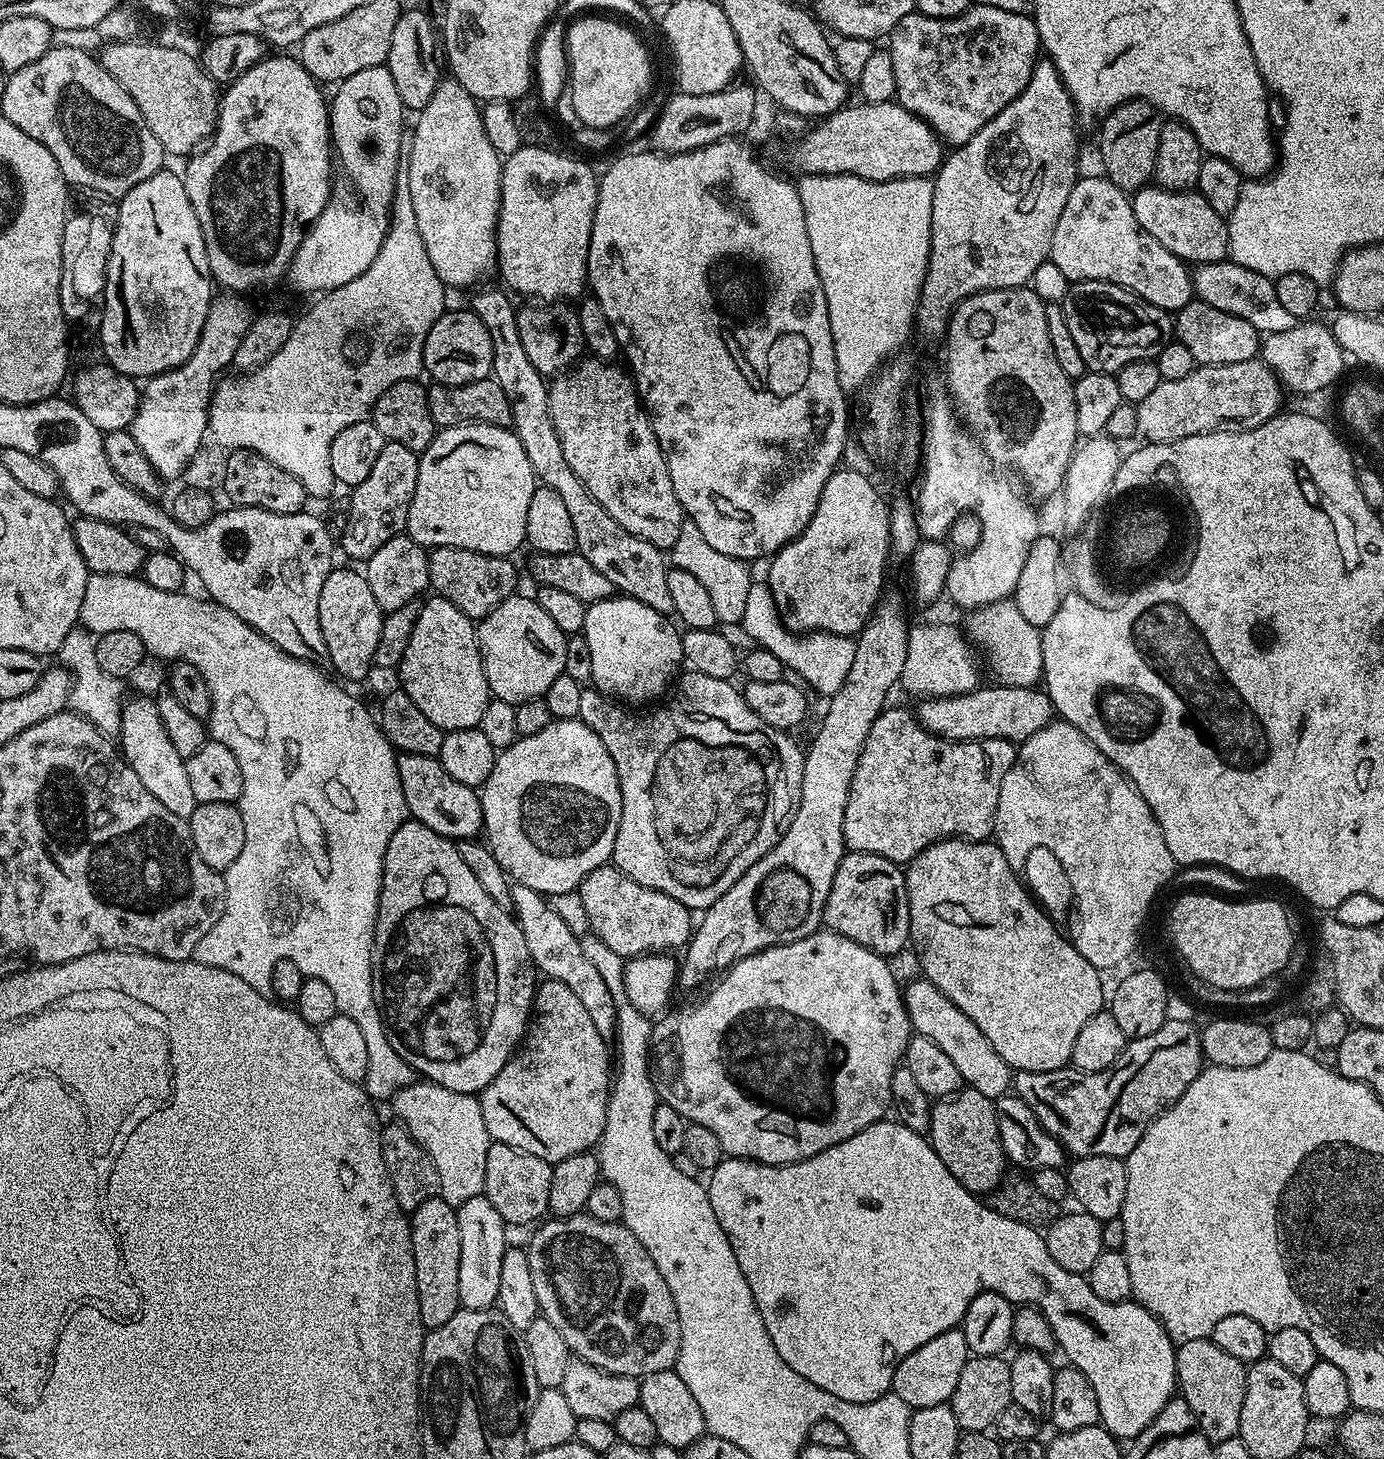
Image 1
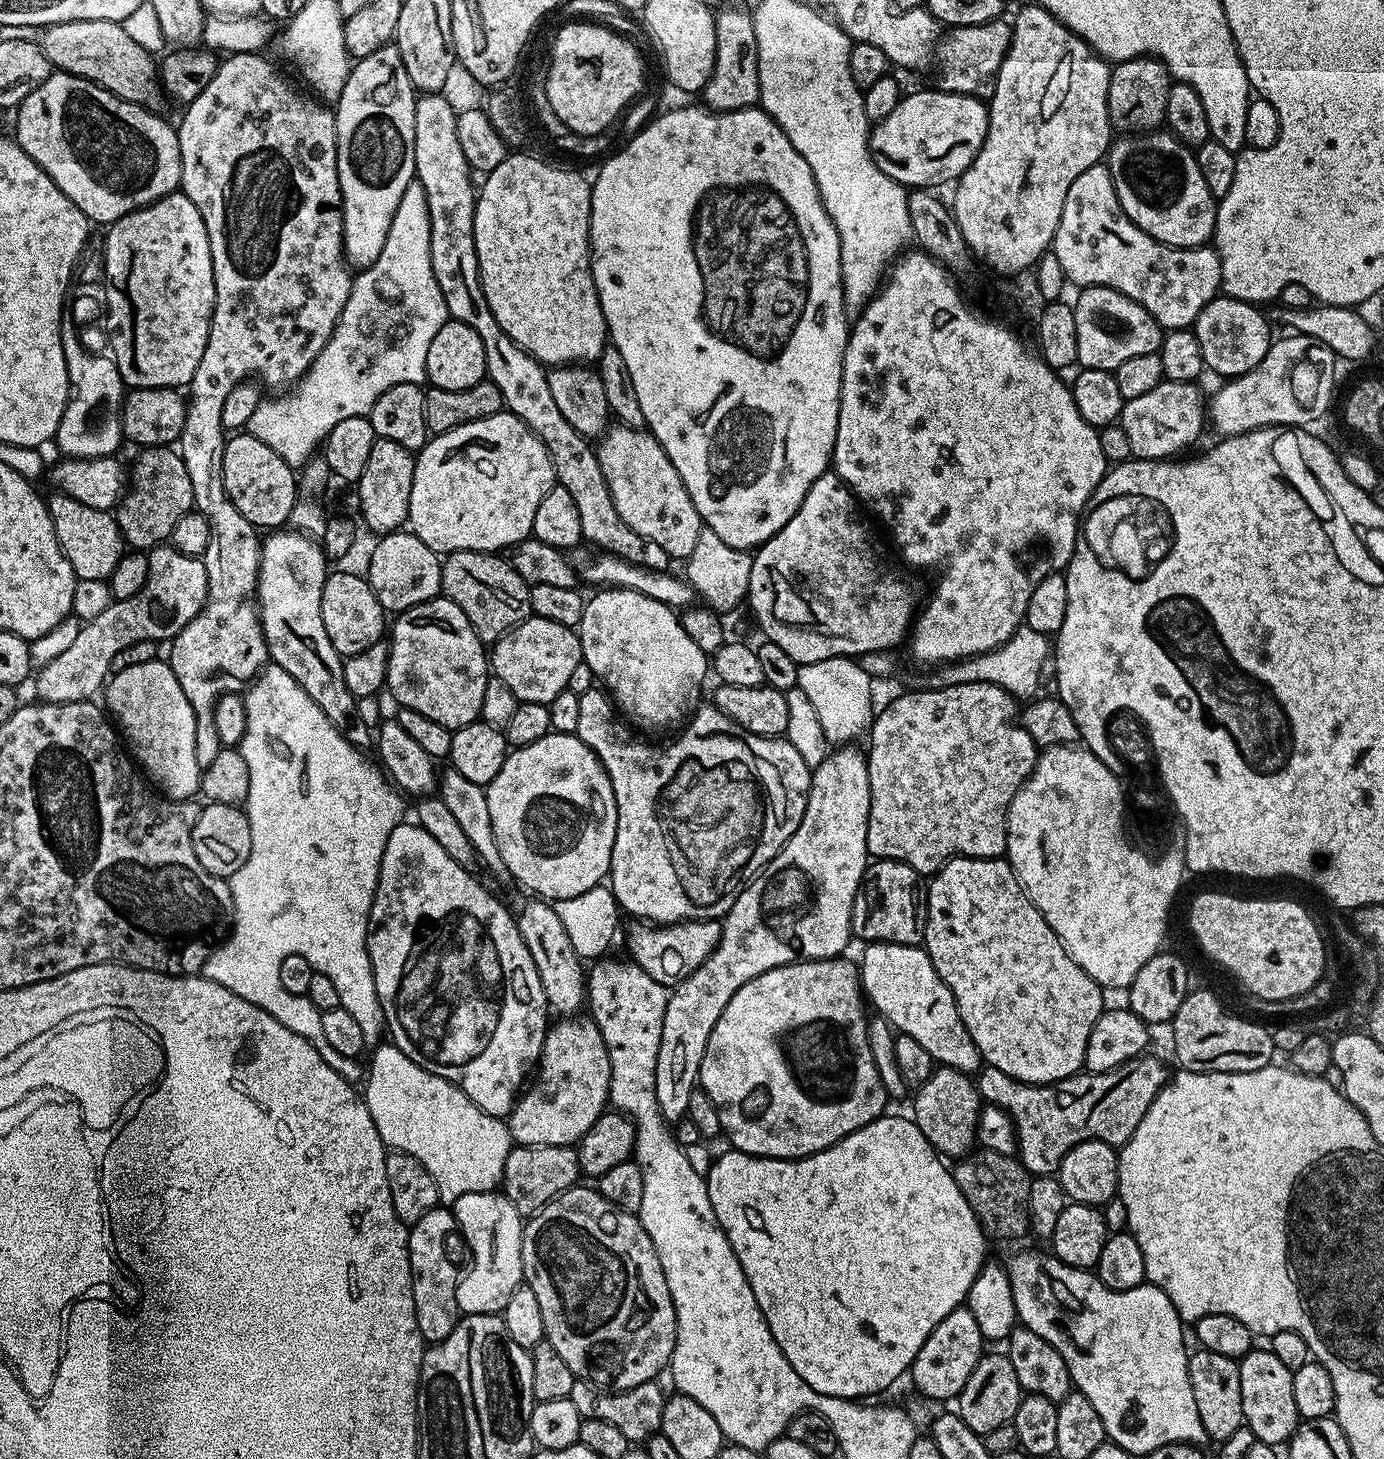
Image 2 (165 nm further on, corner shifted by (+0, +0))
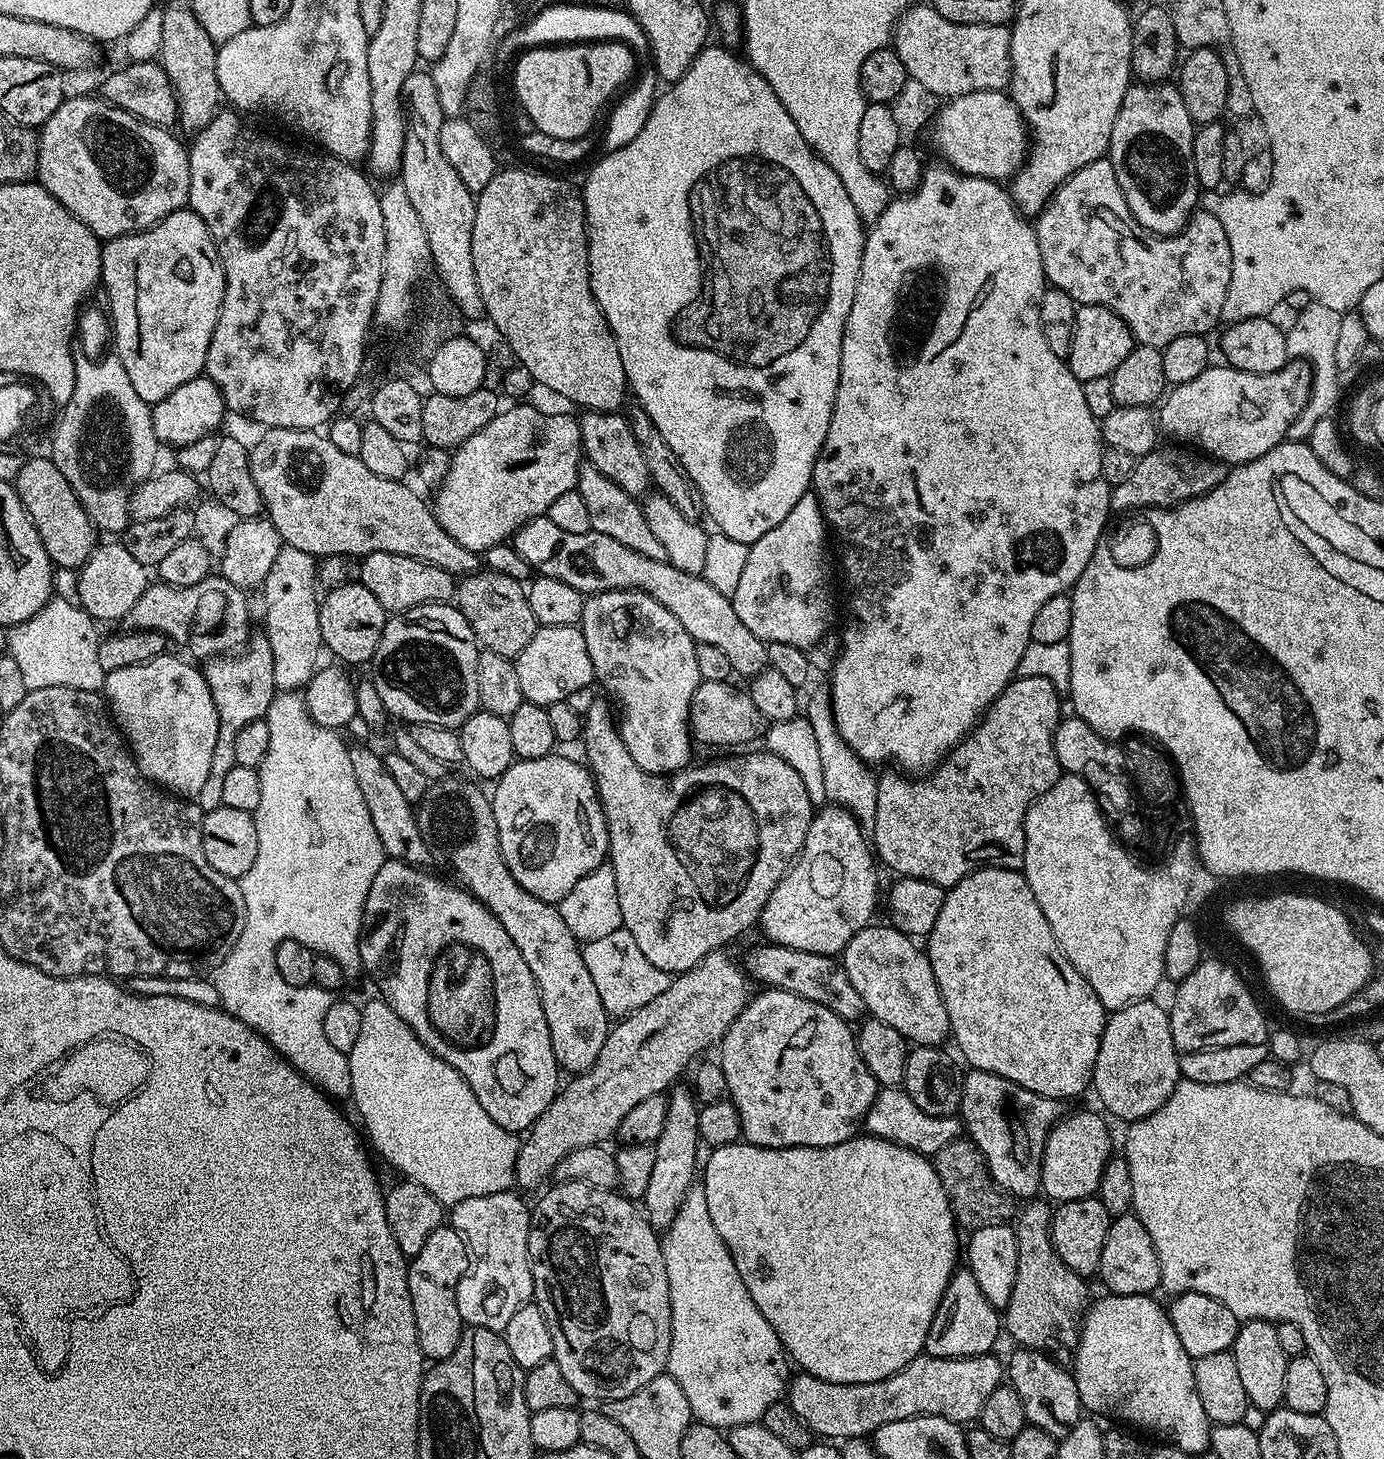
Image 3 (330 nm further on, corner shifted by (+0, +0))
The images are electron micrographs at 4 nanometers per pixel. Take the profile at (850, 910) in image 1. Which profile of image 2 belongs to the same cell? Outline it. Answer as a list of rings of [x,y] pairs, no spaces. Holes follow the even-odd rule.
[[[873,859],[864,871],[864,880],[854,898],[853,937],[857,941],[864,940],[863,942],[920,946],[924,943],[927,921],[928,902],[922,887],[921,873],[897,860]]]

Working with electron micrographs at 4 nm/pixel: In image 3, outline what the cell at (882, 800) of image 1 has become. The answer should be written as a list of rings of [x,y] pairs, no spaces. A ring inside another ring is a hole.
[[[1017,675],[1005,686],[1000,697],[992,703],[988,711],[980,717],[971,733],[965,736],[959,744],[955,745],[952,751],[940,761],[934,774],[925,775],[923,778],[909,778],[899,771],[888,770],[892,772],[886,773],[884,777],[881,775],[876,781],[878,806],[874,810],[874,822],[870,826],[870,838],[874,843],[874,852],[879,863],[883,867],[885,864],[886,867],[893,868],[897,877],[913,876],[919,880],[928,880],[931,884],[936,884],[945,890],[955,886],[959,880],[966,878],[971,872],[985,866],[990,868],[1023,869],[1024,855],[1026,854],[1024,819],[1028,813],[1028,808],[1039,796],[1046,794],[1046,790],[1050,790],[1050,786],[1054,786],[1054,782],[1062,775],[1060,763],[1054,754],[1054,742],[1052,741],[1056,733],[1056,727],[1062,719],[1060,700],[1062,700],[1061,693],[1057,692],[1056,687],[1050,682],[1046,682],[1046,678],[1030,678],[1029,676]]]

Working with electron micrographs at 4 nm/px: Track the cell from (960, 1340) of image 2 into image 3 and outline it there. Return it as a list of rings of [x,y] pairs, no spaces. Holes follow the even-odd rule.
[[[966,1266],[957,1267],[952,1273],[950,1282],[942,1294],[942,1302],[938,1302],[938,1310],[934,1314],[934,1322],[930,1322],[930,1334],[926,1334],[924,1352],[938,1358],[962,1358],[963,1356],[986,1356],[993,1351],[996,1339],[1002,1336],[1002,1316],[990,1302],[986,1302],[986,1294],[982,1294],[974,1274]]]

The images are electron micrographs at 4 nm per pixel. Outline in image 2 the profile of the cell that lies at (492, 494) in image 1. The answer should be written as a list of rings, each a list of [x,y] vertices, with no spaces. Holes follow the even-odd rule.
[[[507,410],[478,422],[454,426],[454,430],[437,432],[415,453],[414,486],[410,486],[407,527],[430,550],[437,554],[474,550],[495,552],[510,550],[515,544],[532,536],[534,513],[542,498],[557,487],[554,462],[546,446],[512,412]]]

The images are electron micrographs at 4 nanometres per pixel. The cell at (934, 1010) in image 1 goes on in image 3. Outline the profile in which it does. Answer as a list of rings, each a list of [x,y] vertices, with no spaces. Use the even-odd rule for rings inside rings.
[[[869,926],[858,930],[842,953],[842,963],[854,990],[862,994],[862,1002],[871,1019],[894,1026],[898,1034],[916,1046],[940,1046],[949,1039],[952,1027],[946,1014],[928,953],[915,939],[897,928]]]

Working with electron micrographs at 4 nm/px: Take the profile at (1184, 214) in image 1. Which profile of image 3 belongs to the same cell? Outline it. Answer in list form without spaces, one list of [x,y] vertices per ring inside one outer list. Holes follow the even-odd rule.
[[[1133,82],[1122,98],[1106,156],[1118,174],[1126,204],[1138,222],[1155,236],[1177,236],[1197,211],[1202,195],[1194,174],[1194,125],[1179,87],[1172,82]]]

